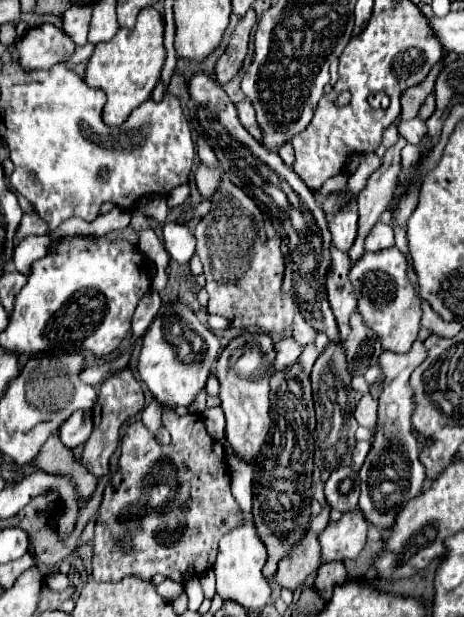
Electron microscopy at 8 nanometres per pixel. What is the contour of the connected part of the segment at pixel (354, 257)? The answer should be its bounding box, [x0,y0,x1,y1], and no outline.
[348,139,406,265]

